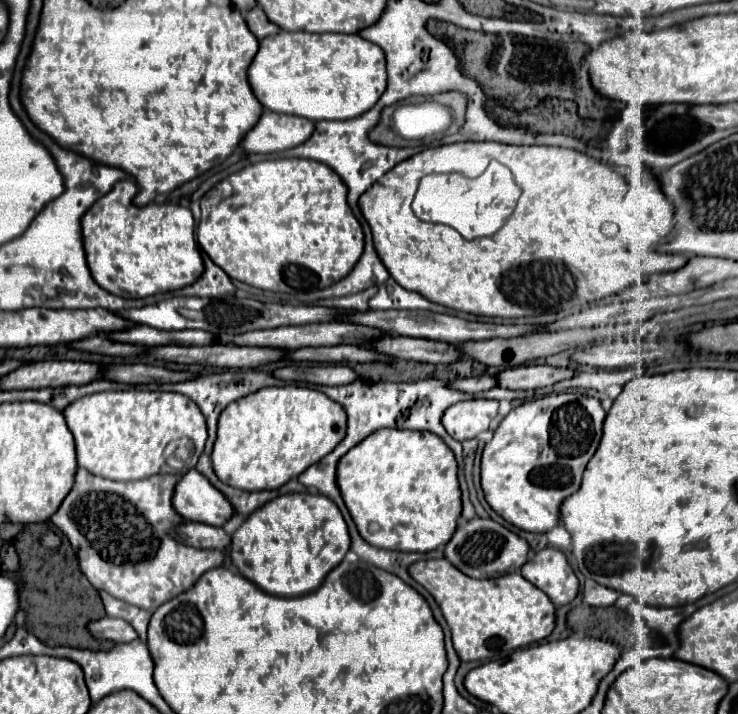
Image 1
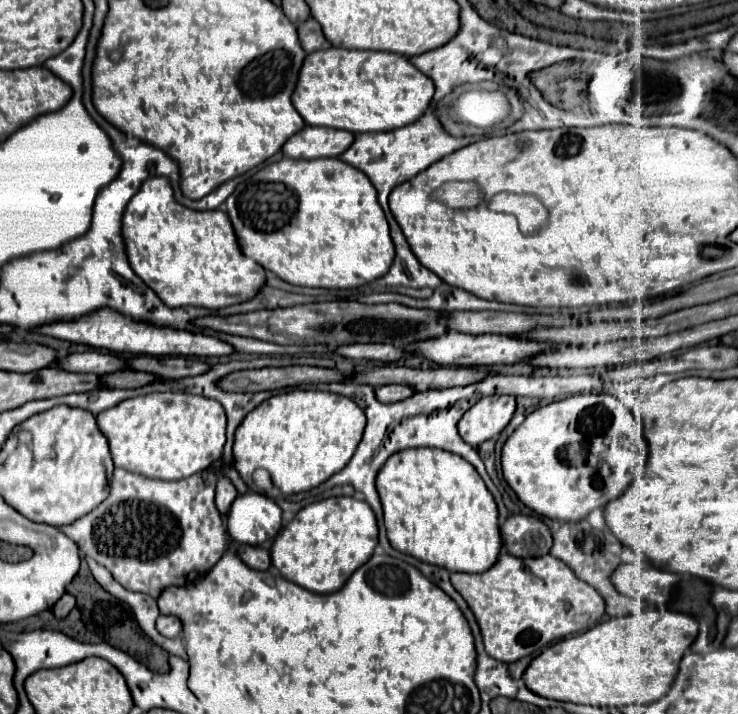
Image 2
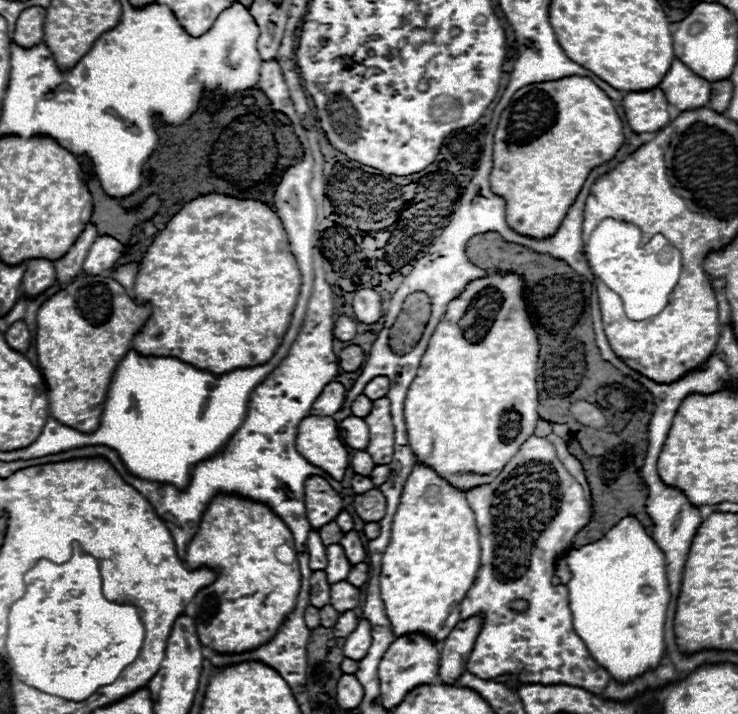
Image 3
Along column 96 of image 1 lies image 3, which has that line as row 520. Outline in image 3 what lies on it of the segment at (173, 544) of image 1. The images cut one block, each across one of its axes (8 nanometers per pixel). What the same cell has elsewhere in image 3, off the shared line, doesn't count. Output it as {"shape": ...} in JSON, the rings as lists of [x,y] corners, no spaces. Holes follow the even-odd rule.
{"shape":[[[530,436],[500,476],[468,492],[468,502],[476,516],[482,554],[476,580],[460,602],[460,618],[482,614],[484,626],[466,670],[484,680],[512,674],[508,686],[514,686],[514,690],[516,684],[570,684],[602,694],[610,674],[590,656],[586,644],[574,632],[566,586],[552,586],[550,580],[554,562],[570,550],[572,538],[590,520],[584,488],[562,466],[556,448],[546,438]],[[516,598],[528,602],[524,614],[508,608]]]}

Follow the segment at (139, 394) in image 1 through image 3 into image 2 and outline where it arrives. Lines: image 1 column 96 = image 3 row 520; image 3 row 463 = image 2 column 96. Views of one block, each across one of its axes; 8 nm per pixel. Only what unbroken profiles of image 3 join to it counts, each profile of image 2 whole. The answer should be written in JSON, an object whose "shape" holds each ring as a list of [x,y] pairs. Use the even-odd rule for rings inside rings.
{"shape":[[[184,392],[136,396],[96,416],[118,468],[160,480],[182,480],[210,468],[222,456],[226,416],[220,402]]]}

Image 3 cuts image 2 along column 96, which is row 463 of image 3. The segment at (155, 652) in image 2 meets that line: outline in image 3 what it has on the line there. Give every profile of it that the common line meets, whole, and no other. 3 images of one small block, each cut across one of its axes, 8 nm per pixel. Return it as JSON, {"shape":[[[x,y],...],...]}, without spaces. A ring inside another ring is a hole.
{"shape":[[[576,438],[568,440],[568,448],[572,454],[576,454],[582,462],[584,462],[584,470],[588,474],[588,482],[592,486],[592,496],[594,496],[594,506],[596,506],[596,514],[594,518],[588,522],[588,526],[572,540],[572,548],[580,548],[586,546],[590,542],[600,540],[612,526],[616,526],[618,520],[626,518],[626,516],[636,516],[640,520],[640,524],[646,528],[646,532],[650,534],[652,524],[650,518],[644,510],[644,502],[648,498],[648,486],[646,482],[640,478],[640,470],[634,464],[634,454],[626,444],[616,446],[612,452],[604,454],[604,456],[588,456],[580,442]]]}

